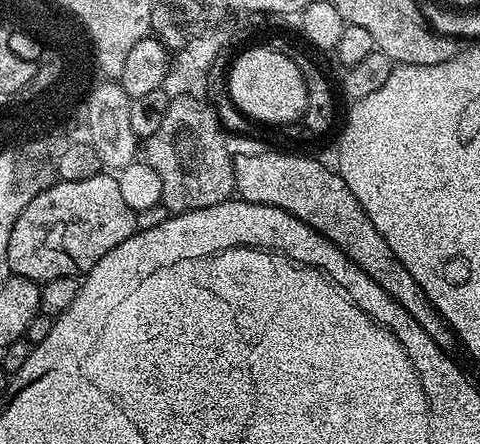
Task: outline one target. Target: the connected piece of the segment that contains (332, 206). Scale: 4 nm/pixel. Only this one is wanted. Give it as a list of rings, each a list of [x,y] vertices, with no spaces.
[[[229,134],[226,138],[226,146],[228,147],[230,158],[233,160],[233,177],[235,192],[237,196],[248,202],[259,202],[261,205],[278,206],[282,210],[288,211],[289,214],[296,218],[300,218],[306,225],[312,227],[318,233],[337,245],[350,261],[356,263],[373,281],[377,282],[388,295],[396,299],[405,310],[409,311],[420,327],[424,327],[425,334],[431,341],[434,341],[438,347],[446,352],[453,352],[454,347],[457,348],[458,340],[450,325],[439,315],[438,309],[425,295],[423,288],[420,287],[416,279],[412,277],[412,273],[404,268],[392,251],[392,247],[388,246],[384,237],[376,231],[375,224],[372,223],[360,206],[360,201],[356,199],[349,190],[348,185],[344,182],[337,170],[328,168],[321,162],[319,158],[304,157],[302,155],[294,155],[292,153],[282,153],[272,149],[263,149],[264,145],[260,141],[254,141],[246,137],[236,137]]]

